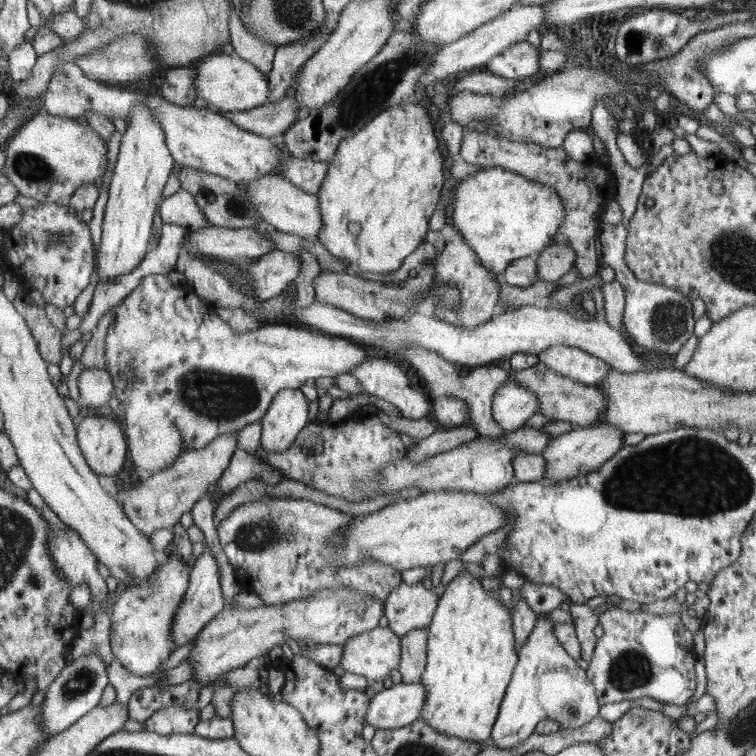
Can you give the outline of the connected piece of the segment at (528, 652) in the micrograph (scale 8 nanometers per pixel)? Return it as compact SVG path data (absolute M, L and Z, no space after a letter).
M544 614L539 616L527 643L518 650L518 666L491 732L492 745L498 749L524 745L534 734L535 728L548 718L556 720L561 729L578 729L599 717L601 703L595 686L575 657L560 644L555 634L555 624Z

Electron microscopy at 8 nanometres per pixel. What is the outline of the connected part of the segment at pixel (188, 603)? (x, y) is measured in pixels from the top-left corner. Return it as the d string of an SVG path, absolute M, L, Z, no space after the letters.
M205 546L202 555L192 565L190 586L184 595L184 602L180 603L179 614L176 614L175 630L173 630L176 649L194 639L226 606L220 588L221 580L219 561L216 560L216 556L212 556L208 546Z

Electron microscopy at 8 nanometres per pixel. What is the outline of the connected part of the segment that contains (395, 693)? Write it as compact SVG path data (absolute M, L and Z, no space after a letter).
M421 682L393 685L372 698L367 724L374 730L407 727L419 719L426 699L427 689Z

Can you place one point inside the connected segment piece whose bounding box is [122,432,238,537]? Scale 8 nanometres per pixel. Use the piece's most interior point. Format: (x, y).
(158, 501)

